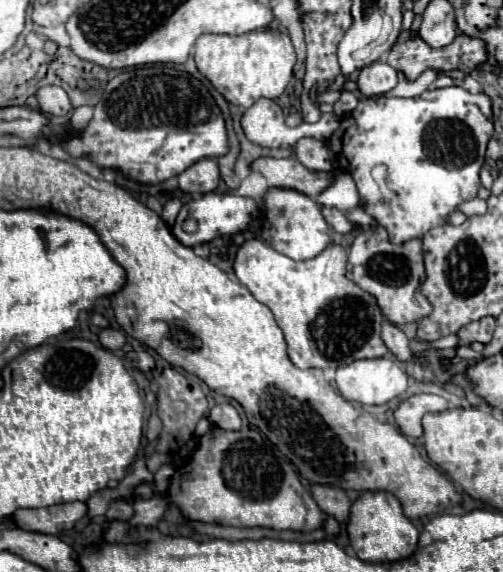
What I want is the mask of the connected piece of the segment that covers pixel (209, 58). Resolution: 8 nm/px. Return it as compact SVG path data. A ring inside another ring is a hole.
M260 29L244 35L202 35L194 47L198 71L226 97L226 101L250 107L256 99L276 99L292 79L296 53L288 33L278 29Z

